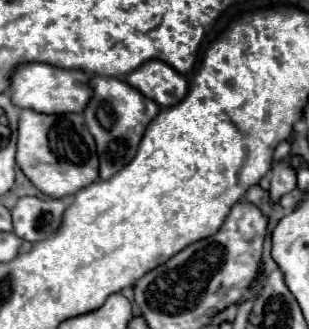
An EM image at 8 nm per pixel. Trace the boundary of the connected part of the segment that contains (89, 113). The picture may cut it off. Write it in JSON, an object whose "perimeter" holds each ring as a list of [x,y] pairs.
{"perimeter":[[[93,75],[91,85],[95,89],[95,95],[89,101],[87,109],[83,111],[83,115],[85,115],[85,125],[97,143],[99,177],[103,181],[107,181],[135,157],[137,145],[139,145],[147,125],[159,113],[159,105],[155,101],[147,99],[145,95],[141,95],[137,89],[133,89],[125,81],[115,79],[115,77]]]}

